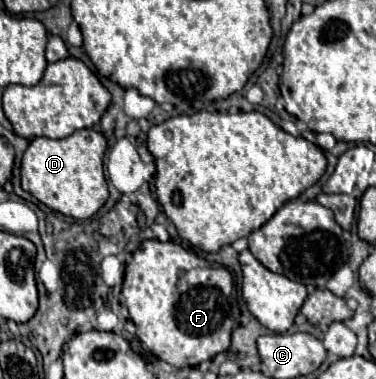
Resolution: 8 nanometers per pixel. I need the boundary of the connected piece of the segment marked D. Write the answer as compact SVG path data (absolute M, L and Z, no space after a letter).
M92 128L76 130L62 140L34 138L22 158L22 188L64 216L72 216L74 220L92 218L108 200L102 168L106 148L106 138Z

